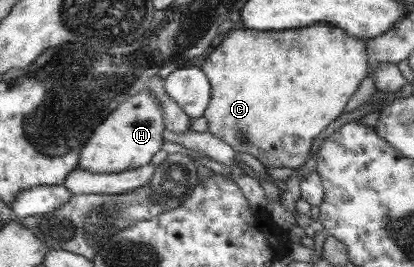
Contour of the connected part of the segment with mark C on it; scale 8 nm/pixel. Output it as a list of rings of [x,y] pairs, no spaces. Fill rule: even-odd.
[[[316,24],[310,26],[310,28],[302,27],[276,32],[254,32],[254,30],[246,28],[240,30],[230,29],[217,41],[214,52],[211,52],[210,56],[207,56],[206,60],[203,60],[203,63],[199,65],[211,85],[211,98],[203,114],[207,122],[207,131],[229,144],[234,153],[250,154],[266,168],[298,169],[309,156],[312,139],[344,111],[342,108],[346,106],[350,95],[354,94],[360,80],[368,73],[368,53],[366,53],[364,40],[350,36],[344,29],[338,30],[338,28],[334,26],[330,28],[330,26],[328,24],[322,24],[322,26]]]

